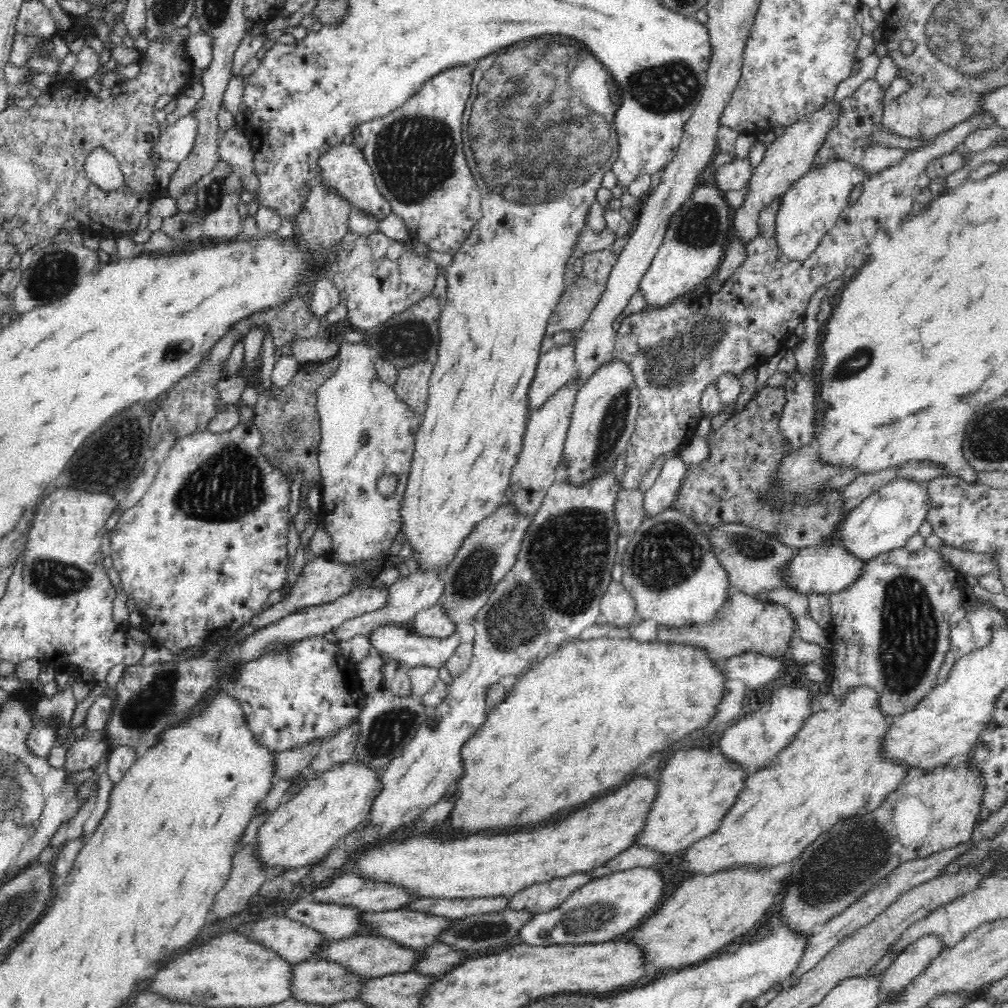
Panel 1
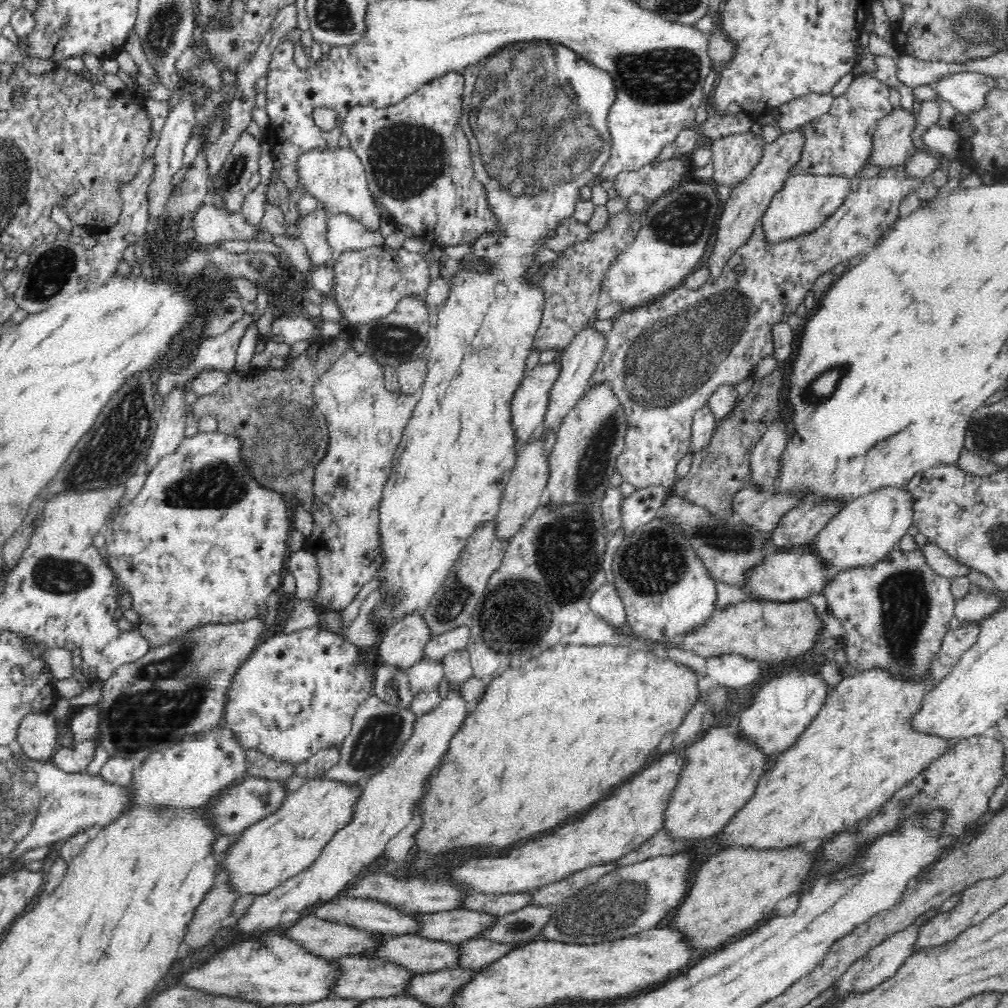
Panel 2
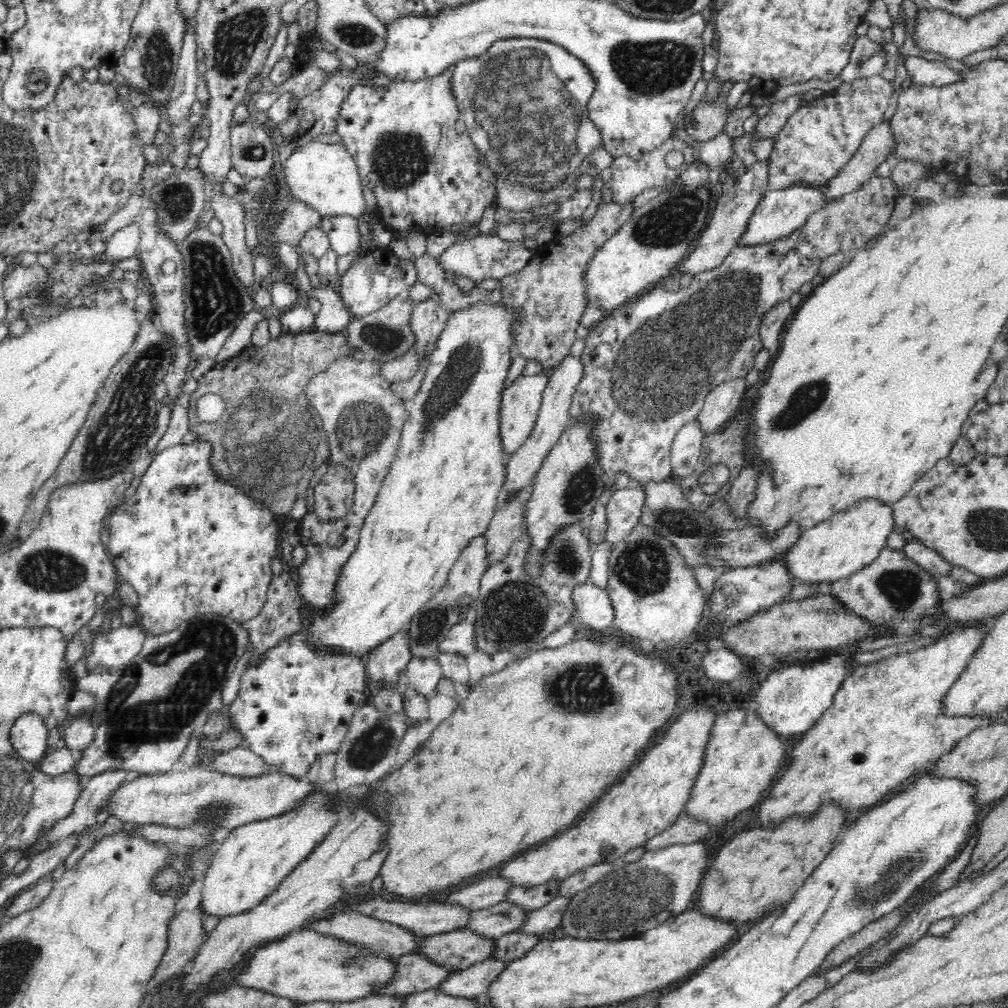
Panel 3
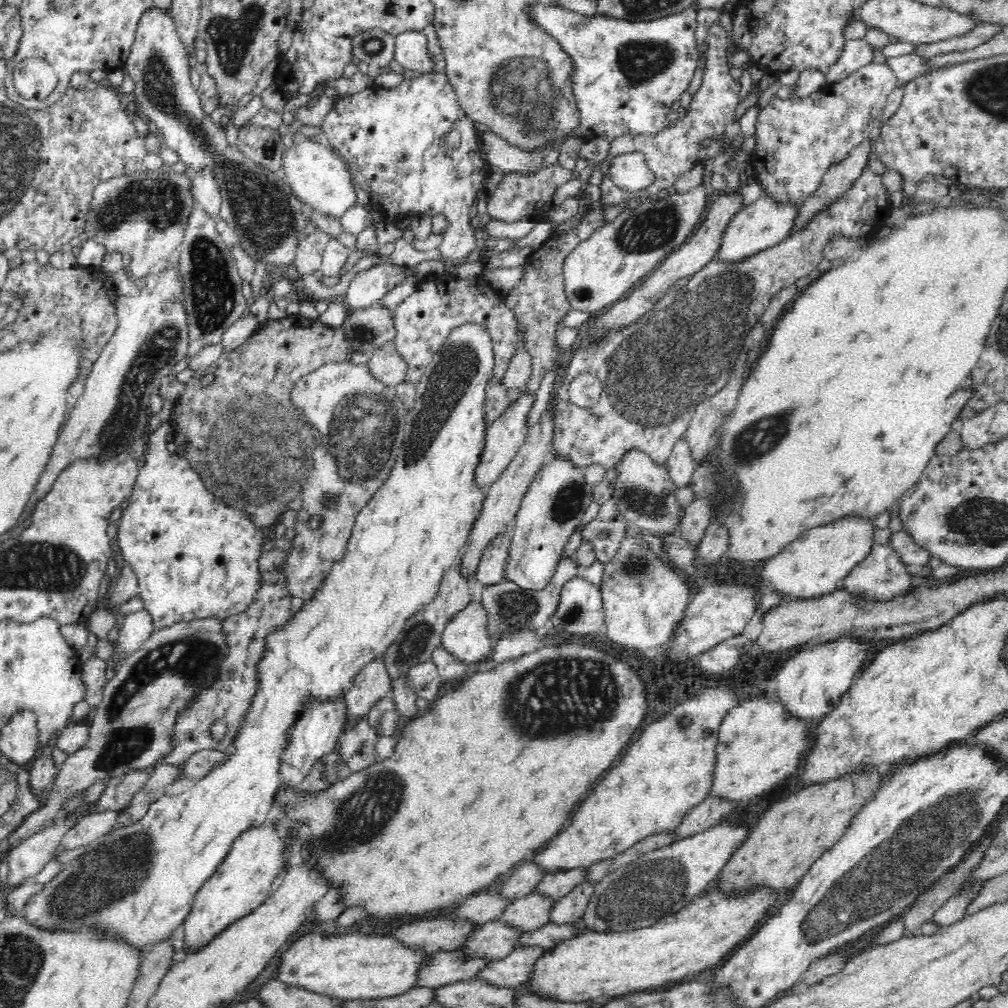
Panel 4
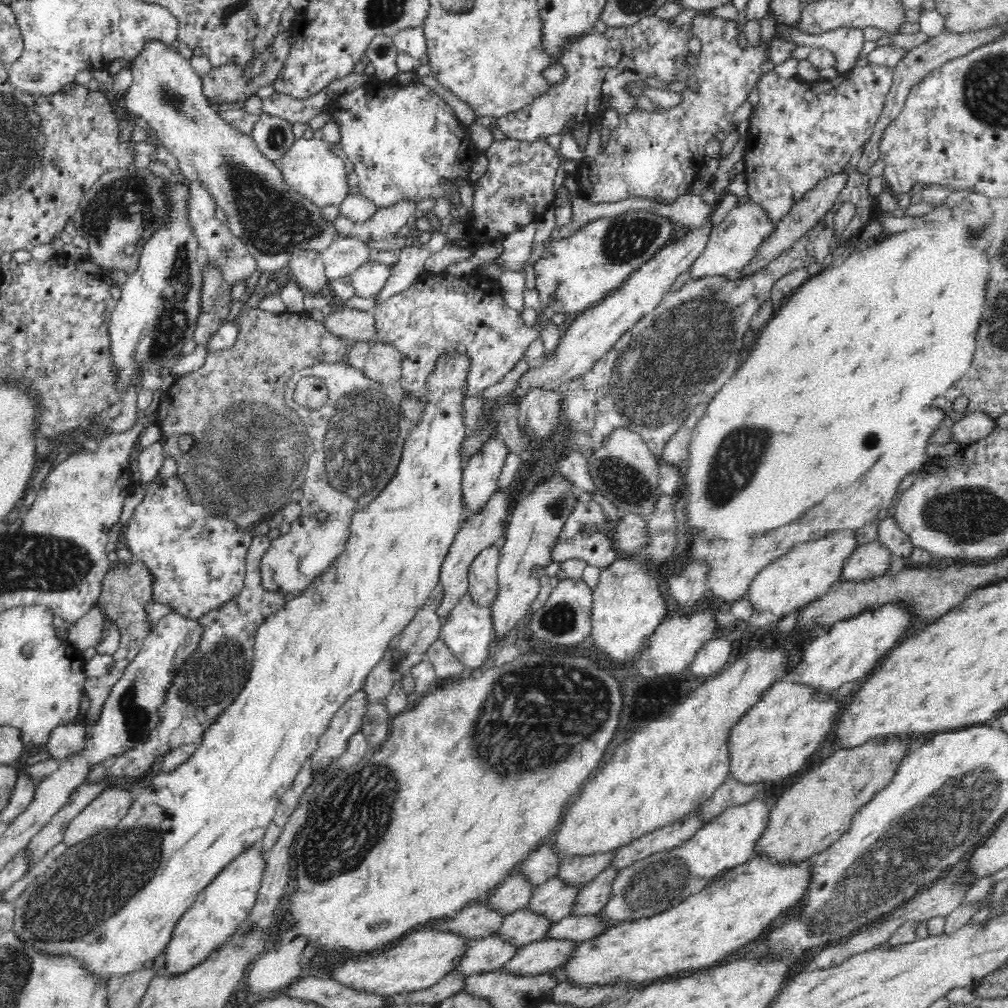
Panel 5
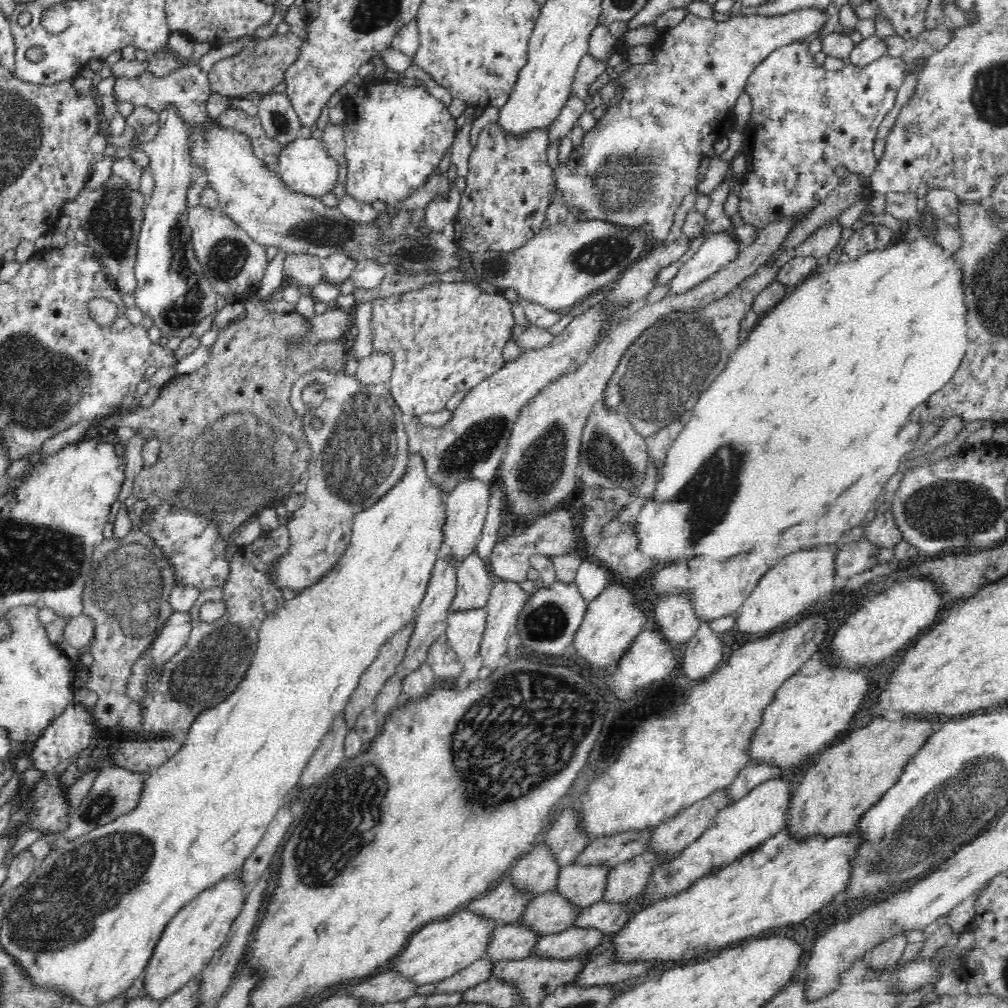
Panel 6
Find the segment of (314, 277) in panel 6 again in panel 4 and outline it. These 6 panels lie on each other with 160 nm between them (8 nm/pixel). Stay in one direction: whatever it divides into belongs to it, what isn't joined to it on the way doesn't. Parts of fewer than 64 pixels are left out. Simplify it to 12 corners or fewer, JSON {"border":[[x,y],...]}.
{"border":[[316,230],[298,244],[293,264],[299,276],[314,276],[330,239]]}

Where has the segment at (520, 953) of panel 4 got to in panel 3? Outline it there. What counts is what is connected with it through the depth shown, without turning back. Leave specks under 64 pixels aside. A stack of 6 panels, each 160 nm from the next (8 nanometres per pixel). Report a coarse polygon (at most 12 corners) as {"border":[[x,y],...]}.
{"border":[[491,958],[456,972],[438,990],[460,997],[488,993],[507,962]]}

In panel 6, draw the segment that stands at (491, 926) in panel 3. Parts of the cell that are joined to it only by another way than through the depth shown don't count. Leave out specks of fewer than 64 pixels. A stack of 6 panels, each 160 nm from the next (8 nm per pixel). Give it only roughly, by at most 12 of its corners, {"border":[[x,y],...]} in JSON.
{"border":[[612,865],[561,867],[556,889],[579,908],[604,900]]}

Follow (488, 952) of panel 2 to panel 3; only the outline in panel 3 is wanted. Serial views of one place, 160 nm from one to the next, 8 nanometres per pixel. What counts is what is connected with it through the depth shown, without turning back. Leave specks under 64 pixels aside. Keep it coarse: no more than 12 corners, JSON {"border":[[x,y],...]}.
{"border":[[518,931],[496,940],[494,959],[510,963],[525,958],[542,941]]}

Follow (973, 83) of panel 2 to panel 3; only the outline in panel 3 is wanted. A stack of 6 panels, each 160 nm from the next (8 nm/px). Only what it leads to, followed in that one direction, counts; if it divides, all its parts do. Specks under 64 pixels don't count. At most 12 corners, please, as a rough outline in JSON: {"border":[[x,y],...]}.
{"border":[[906,57],[912,83],[946,86],[960,80],[942,61]]}

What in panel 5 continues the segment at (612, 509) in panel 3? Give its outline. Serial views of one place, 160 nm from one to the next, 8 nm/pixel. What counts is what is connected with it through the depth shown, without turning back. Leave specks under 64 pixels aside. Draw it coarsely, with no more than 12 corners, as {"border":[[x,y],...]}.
{"border":[[578,500],[553,540],[550,561],[616,561],[600,504]]}

